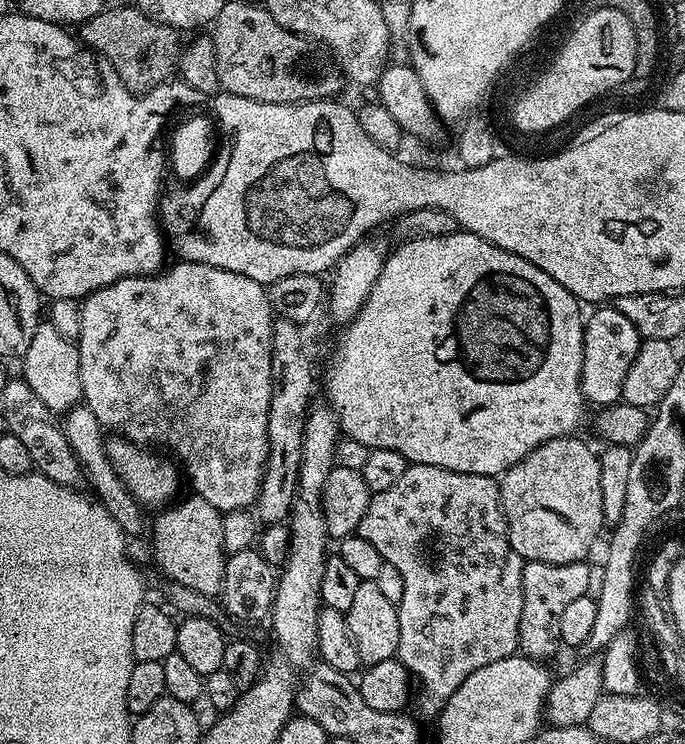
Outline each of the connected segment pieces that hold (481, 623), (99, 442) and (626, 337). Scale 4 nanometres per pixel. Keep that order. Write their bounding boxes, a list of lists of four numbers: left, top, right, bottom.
[[358,464,525,705],[62,404,150,539],[580,306,642,406]]

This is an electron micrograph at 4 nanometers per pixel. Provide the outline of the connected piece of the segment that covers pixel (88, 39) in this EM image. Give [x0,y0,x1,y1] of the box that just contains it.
[78,8,181,94]

